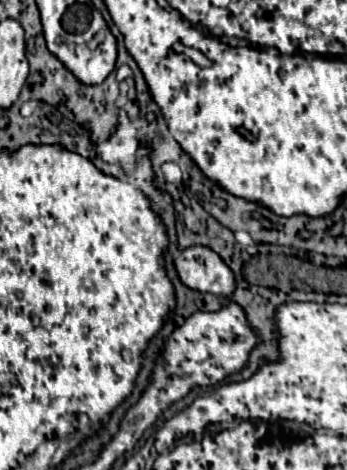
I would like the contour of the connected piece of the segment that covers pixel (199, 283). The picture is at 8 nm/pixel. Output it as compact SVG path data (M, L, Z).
M190 246L174 260L178 278L184 286L216 296L228 296L234 290L234 274L216 252L206 246Z

